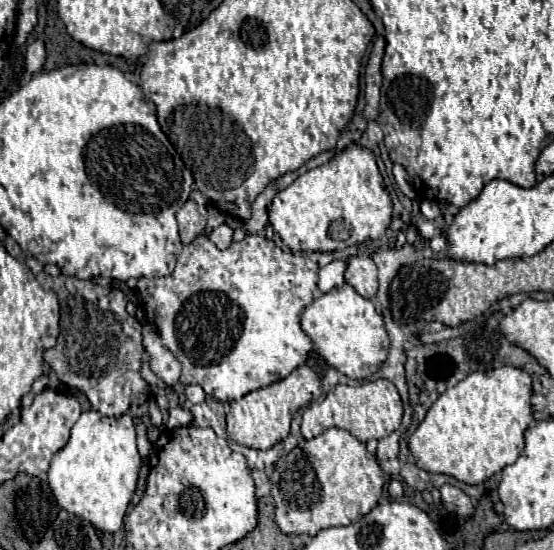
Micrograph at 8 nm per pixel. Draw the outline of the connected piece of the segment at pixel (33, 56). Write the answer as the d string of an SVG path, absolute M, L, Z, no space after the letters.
M34 40L28 50L26 50L26 72L36 74L42 70L46 60L46 52L44 52L44 42L42 40Z

